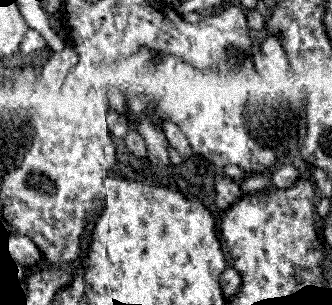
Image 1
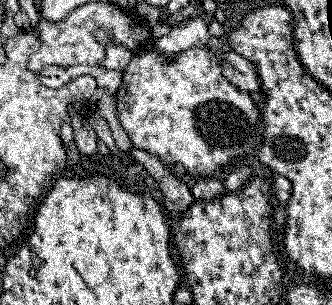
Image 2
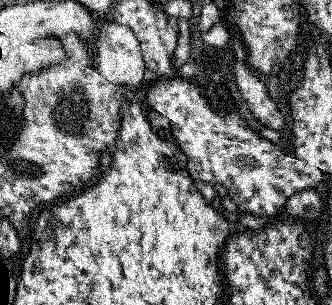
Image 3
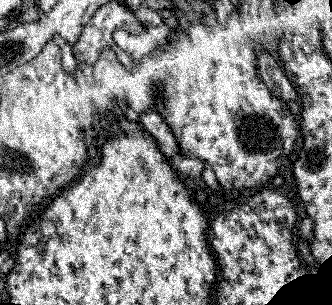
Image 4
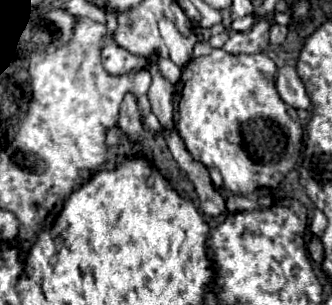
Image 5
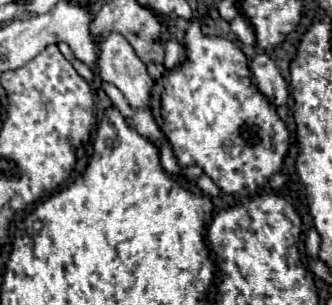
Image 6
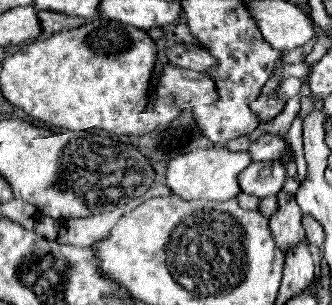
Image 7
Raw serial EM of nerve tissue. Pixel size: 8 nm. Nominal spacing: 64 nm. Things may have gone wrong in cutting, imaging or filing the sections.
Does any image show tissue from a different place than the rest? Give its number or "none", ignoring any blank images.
7

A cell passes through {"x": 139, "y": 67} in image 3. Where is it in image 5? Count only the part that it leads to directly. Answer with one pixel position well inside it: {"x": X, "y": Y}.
{"x": 162, "y": 95}

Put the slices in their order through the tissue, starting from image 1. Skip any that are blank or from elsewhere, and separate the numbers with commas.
1, 2, 5, 4, 6, 3

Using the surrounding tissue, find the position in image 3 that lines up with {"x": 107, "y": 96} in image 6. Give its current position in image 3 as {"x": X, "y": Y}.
{"x": 132, "y": 105}

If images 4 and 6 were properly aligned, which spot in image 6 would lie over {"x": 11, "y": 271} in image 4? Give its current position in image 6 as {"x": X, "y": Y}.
{"x": 9, "y": 280}

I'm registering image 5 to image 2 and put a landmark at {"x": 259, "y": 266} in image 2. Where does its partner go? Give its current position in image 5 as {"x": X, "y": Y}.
{"x": 294, "y": 274}

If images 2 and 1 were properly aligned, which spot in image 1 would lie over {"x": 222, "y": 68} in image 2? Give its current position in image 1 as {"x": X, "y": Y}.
{"x": 258, "y": 61}

